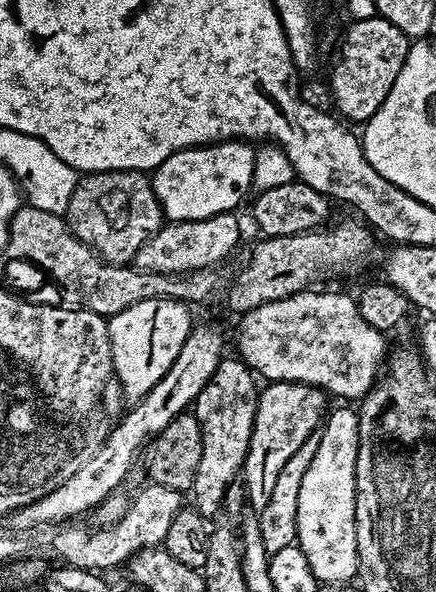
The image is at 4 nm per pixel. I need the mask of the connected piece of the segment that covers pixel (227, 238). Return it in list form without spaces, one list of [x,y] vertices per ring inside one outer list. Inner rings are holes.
[[[236,212],[220,213],[202,221],[170,221],[162,224],[160,231],[151,235],[151,239],[143,243],[143,247],[139,247],[132,264],[143,273],[168,273],[170,275],[198,273],[201,269],[217,267],[213,265],[219,264],[241,241],[241,225],[237,222],[237,216]]]

